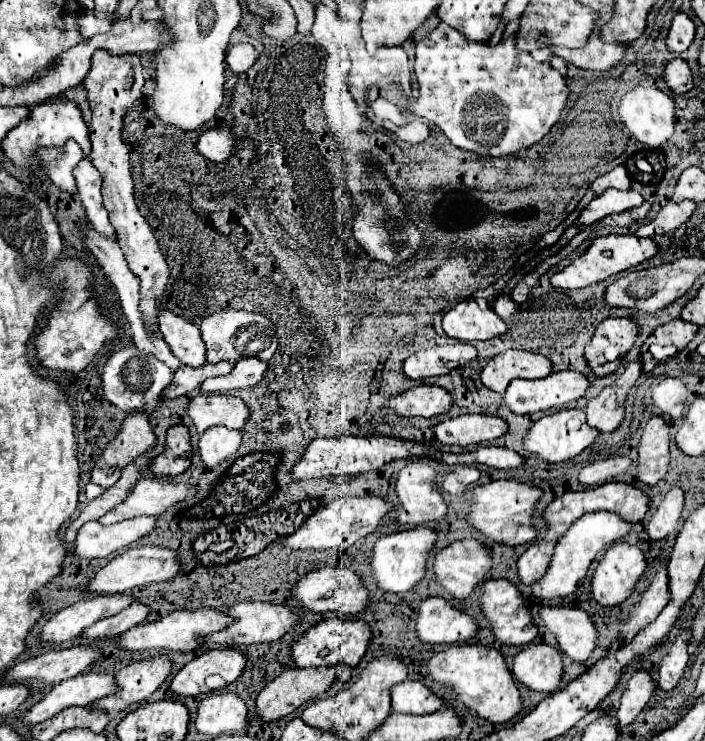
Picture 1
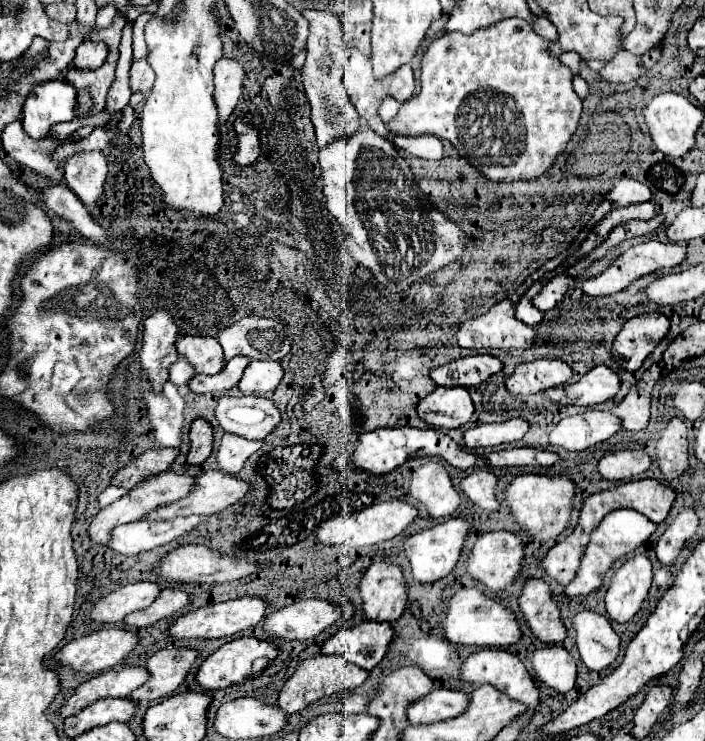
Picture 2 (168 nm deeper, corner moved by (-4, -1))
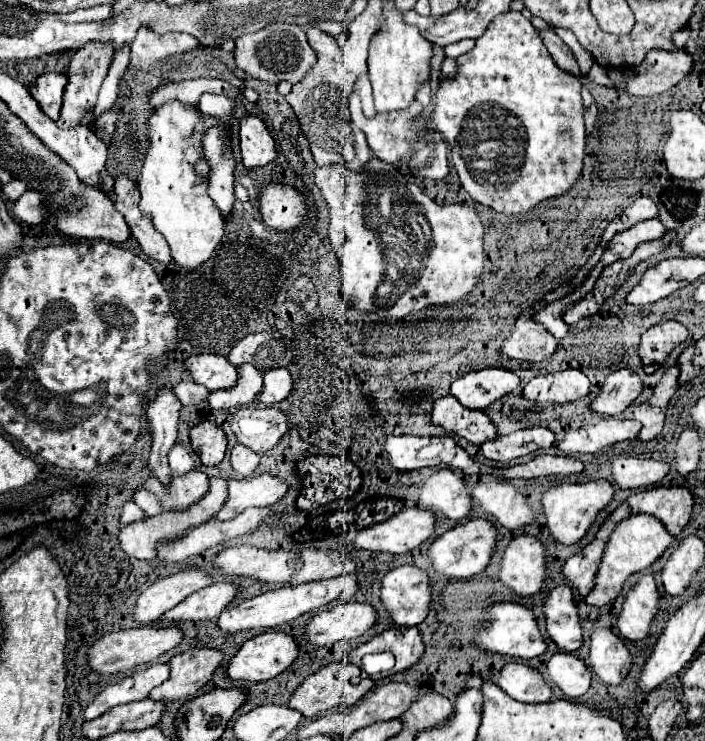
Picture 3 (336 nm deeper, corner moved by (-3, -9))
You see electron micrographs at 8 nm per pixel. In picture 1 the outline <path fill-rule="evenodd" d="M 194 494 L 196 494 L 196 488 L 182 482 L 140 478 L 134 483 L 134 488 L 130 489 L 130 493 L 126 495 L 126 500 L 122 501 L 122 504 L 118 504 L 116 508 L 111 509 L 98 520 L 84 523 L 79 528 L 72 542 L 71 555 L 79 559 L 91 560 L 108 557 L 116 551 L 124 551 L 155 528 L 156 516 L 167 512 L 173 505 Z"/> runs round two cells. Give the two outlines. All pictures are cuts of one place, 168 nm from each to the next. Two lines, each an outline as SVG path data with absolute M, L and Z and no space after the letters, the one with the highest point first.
M140 478L126 495L126 500L102 515L98 521L107 526L140 516L158 516L194 494L196 488L182 482Z
M140 516L102 525L98 520L84 523L72 542L71 555L79 559L100 559L124 551L155 528L156 516Z

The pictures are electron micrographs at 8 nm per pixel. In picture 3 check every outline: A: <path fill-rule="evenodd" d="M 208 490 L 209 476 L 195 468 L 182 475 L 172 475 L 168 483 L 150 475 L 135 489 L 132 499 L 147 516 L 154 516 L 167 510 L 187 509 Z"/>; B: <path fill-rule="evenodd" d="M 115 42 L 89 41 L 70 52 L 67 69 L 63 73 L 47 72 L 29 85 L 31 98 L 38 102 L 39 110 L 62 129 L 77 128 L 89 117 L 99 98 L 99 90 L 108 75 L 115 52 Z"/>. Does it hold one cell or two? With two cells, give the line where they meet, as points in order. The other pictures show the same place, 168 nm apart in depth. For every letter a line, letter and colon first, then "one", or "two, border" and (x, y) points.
A: one
B: two, border (64, 72), (66, 85), (63, 89), (62, 103), (56, 122)

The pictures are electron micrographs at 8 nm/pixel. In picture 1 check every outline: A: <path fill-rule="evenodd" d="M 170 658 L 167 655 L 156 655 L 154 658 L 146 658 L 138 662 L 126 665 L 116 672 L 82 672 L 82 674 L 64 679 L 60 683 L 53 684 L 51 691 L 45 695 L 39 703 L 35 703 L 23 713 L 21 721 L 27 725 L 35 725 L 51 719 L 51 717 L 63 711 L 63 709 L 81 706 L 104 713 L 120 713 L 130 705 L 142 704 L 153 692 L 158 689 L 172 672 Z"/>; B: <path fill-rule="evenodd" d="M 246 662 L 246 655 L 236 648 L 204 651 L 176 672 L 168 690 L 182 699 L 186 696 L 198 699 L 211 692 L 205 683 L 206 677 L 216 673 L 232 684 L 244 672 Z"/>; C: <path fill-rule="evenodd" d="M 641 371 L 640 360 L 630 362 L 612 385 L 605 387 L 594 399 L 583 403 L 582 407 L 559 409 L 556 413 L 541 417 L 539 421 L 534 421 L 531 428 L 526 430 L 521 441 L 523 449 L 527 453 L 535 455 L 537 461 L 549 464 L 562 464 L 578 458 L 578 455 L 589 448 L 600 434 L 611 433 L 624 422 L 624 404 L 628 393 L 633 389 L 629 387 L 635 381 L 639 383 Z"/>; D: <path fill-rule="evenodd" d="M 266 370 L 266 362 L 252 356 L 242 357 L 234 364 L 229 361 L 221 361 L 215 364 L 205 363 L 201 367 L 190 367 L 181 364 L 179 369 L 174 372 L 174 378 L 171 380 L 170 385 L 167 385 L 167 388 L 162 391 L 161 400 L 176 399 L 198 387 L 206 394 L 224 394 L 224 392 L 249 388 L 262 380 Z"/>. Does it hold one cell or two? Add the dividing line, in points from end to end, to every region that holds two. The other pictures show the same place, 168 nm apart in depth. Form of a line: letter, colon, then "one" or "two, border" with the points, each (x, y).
A: two, border (113, 673), (115, 691), (100, 699), (93, 700), (88, 706)
B: one
C: two, border (582, 407), (585, 421), (595, 428), (599, 434)
D: two, border (234, 364), (228, 372), (218, 376), (210, 376), (200, 386)

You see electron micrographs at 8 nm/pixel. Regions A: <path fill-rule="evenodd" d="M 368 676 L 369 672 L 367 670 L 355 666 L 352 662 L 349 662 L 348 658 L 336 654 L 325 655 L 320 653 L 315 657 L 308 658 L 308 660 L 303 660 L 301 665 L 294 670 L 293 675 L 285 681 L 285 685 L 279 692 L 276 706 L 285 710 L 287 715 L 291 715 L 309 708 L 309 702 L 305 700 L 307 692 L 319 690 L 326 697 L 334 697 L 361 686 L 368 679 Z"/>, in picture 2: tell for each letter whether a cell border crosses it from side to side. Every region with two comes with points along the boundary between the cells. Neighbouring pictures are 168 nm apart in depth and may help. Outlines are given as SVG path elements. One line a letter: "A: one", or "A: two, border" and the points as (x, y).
A: one

